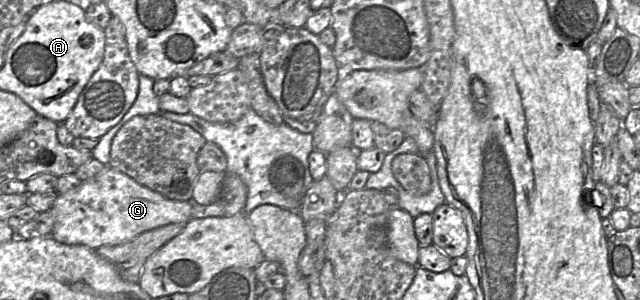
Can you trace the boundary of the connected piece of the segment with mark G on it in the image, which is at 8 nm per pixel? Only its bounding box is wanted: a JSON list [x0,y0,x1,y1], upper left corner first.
[49,166,192,250]

